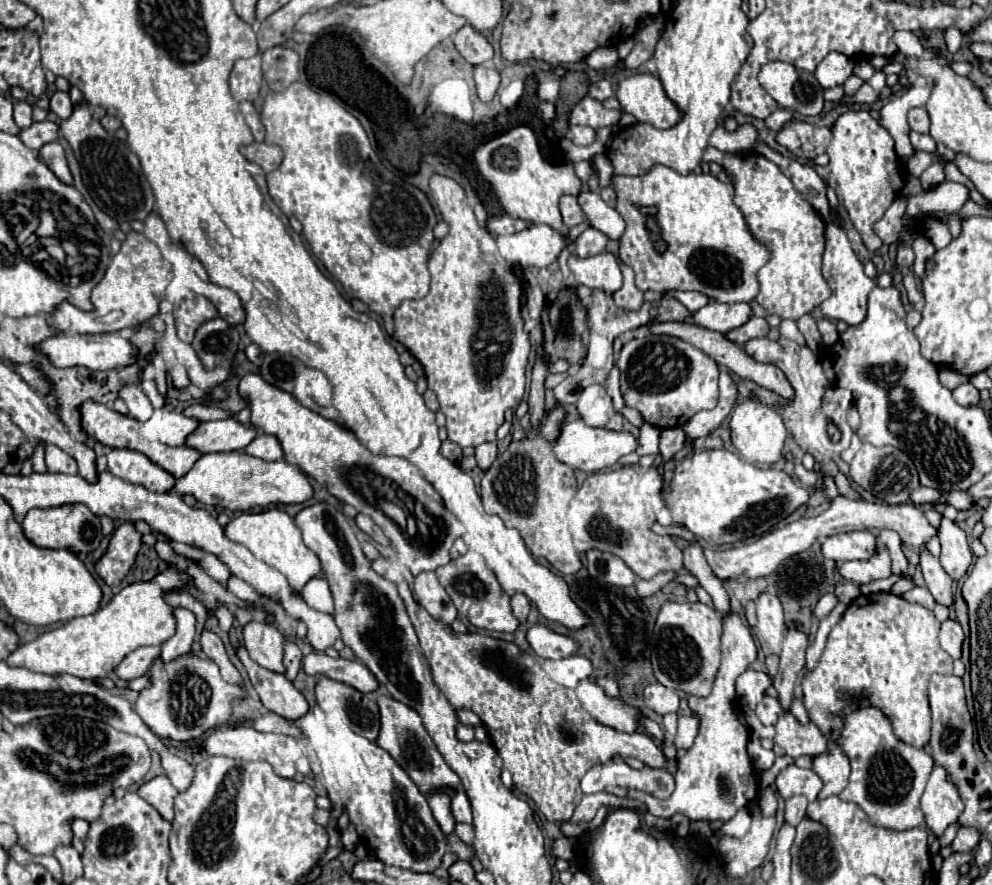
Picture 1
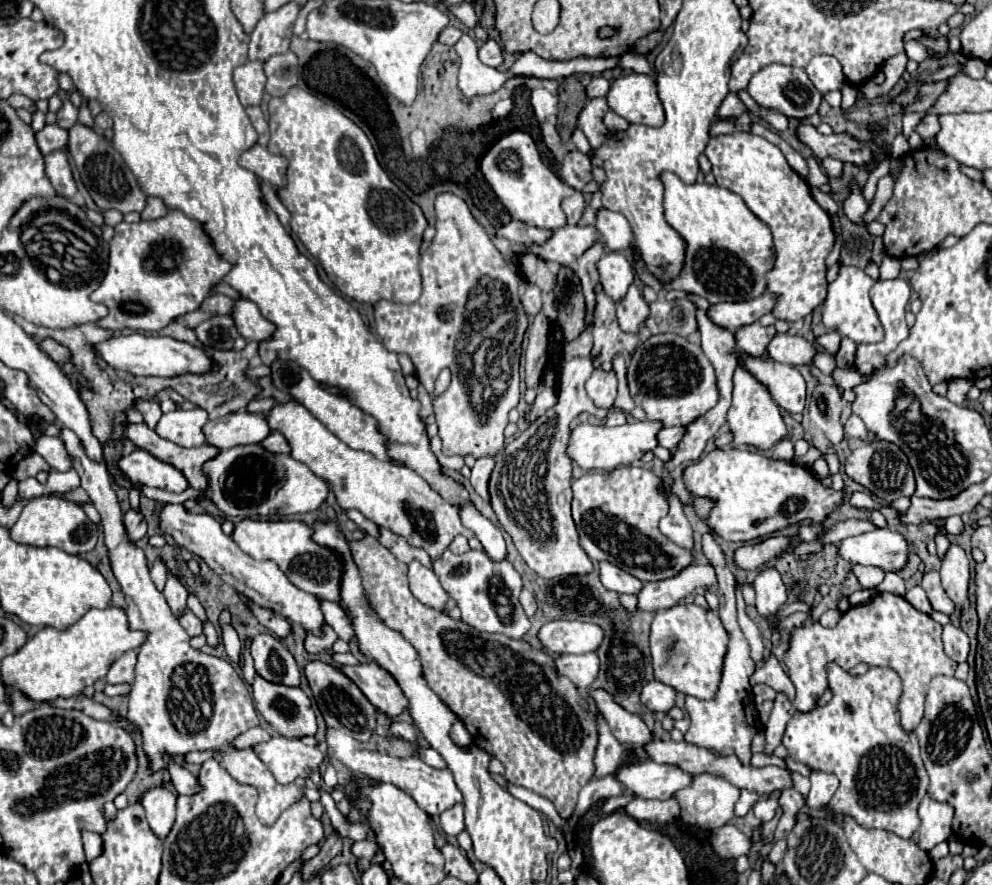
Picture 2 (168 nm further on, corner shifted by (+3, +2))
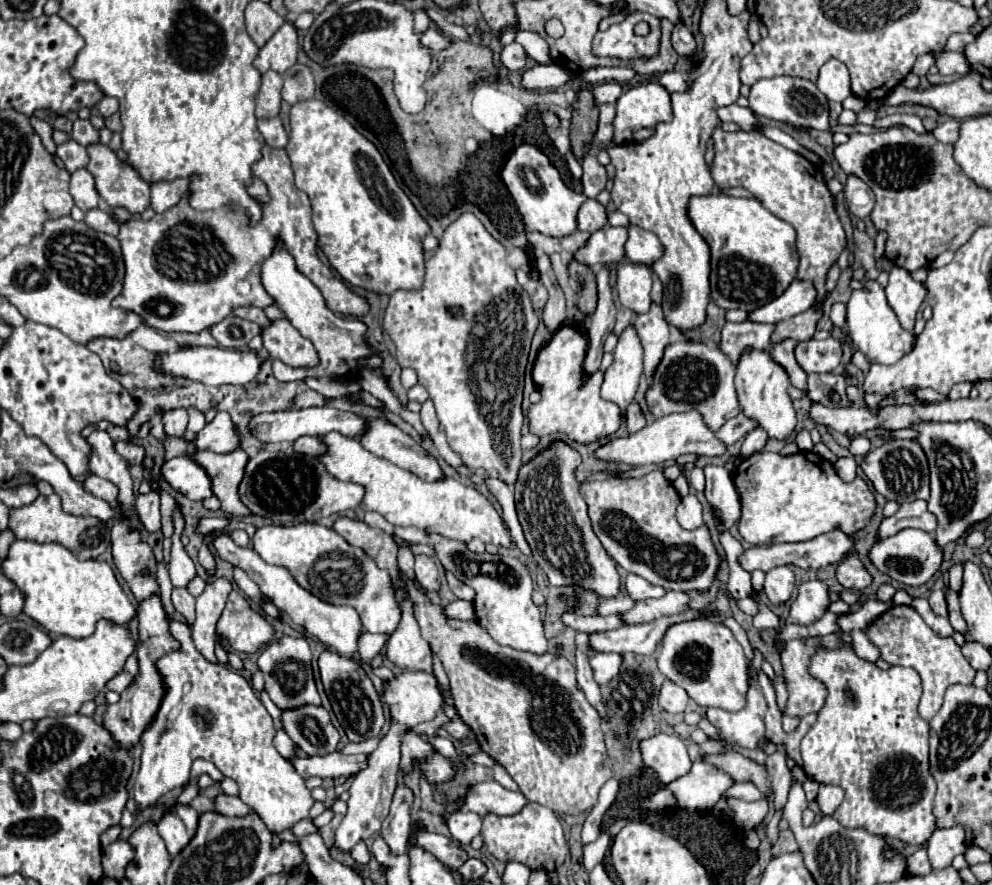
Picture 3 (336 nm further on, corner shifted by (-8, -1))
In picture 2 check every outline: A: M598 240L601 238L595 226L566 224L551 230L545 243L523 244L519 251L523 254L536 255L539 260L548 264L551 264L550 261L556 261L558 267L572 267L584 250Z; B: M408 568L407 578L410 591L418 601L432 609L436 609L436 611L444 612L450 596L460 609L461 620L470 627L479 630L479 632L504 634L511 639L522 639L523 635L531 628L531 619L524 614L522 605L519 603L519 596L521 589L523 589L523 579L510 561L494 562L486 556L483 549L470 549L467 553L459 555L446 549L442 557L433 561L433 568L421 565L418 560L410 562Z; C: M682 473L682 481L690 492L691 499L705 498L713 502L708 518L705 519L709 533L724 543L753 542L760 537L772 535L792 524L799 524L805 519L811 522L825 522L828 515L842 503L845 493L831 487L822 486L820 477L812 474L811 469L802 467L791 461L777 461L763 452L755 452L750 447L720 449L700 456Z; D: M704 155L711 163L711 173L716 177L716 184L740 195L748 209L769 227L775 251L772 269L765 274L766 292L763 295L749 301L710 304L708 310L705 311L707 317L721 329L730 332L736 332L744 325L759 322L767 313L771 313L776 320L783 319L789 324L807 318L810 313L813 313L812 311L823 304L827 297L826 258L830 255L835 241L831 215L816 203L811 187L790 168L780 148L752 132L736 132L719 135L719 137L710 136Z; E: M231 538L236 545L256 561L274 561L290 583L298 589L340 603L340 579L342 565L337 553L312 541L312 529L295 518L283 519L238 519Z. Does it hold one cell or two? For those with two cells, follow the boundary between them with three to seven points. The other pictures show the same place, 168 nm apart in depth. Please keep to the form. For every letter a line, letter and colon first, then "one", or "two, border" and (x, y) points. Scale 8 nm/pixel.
A: one
B: two, border (433, 568), (433, 573), (448, 596)
C: one
D: two, border (766, 292), (770, 292), (775, 297), (771, 312)
E: one

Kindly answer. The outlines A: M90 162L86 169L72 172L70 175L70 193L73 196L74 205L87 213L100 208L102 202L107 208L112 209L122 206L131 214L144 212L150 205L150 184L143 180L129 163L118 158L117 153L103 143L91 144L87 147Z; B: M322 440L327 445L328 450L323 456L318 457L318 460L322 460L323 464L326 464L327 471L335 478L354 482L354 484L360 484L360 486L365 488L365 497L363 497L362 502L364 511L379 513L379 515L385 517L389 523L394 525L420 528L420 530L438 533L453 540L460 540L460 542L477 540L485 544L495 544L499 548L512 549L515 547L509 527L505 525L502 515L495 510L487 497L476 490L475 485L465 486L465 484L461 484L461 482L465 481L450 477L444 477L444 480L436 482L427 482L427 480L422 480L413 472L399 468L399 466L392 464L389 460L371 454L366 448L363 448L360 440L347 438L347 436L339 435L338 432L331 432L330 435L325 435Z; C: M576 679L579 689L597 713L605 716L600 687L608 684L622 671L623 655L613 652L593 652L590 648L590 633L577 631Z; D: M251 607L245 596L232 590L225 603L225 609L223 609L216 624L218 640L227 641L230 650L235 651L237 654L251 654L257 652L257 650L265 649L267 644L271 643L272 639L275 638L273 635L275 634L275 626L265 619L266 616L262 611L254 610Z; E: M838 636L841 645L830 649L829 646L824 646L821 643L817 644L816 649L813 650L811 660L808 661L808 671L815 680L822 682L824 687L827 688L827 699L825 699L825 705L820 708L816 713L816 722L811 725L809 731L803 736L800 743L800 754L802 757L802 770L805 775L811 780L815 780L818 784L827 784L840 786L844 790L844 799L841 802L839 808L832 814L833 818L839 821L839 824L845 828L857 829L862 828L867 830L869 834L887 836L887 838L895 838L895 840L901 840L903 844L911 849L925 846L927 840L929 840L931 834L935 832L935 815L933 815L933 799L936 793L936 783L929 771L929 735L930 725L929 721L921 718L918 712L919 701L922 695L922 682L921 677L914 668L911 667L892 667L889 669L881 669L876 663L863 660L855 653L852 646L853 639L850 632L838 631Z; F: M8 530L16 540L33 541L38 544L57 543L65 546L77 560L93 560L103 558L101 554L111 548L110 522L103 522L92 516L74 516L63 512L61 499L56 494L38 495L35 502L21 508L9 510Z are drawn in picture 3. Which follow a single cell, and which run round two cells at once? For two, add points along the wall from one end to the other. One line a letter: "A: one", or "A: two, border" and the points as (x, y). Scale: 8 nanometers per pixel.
A: two, border (86, 168), (94, 180), (96, 192), (101, 202)
B: one
C: two, border (593, 652), (589, 656), (589, 665), (593, 679), (600, 686)
D: one
E: one
F: one

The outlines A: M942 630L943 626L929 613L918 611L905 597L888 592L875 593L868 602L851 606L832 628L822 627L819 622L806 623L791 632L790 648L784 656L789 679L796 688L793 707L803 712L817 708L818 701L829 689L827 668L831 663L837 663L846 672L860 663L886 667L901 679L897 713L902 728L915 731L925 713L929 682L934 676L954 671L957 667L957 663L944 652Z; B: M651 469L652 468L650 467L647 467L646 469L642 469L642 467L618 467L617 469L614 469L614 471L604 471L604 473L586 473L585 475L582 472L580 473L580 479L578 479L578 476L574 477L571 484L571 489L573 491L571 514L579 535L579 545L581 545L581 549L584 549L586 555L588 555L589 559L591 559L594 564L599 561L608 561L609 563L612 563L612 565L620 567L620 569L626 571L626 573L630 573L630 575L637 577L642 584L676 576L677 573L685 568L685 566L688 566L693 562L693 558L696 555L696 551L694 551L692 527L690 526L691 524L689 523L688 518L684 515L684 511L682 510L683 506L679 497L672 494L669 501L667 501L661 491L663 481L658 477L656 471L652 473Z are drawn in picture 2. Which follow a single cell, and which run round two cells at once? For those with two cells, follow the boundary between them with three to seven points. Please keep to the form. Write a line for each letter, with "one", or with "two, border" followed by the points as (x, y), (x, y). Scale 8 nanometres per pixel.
A: one
B: two, border (668, 501), (667, 512), (658, 522), (658, 529), (670, 540), (685, 548), (692, 558)

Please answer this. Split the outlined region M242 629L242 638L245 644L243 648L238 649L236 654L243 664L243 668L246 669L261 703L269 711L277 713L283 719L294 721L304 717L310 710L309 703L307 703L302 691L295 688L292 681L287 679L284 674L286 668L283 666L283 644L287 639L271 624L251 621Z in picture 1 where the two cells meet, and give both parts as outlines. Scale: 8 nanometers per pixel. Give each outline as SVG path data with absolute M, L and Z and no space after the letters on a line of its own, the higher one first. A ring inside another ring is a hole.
M251 621L242 627L244 648L259 666L275 673L286 673L283 666L284 636L271 624Z
M246 648L236 652L243 668L249 675L253 687L264 707L279 717L294 721L304 717L310 710L301 690L294 687L285 674L268 671L249 657Z

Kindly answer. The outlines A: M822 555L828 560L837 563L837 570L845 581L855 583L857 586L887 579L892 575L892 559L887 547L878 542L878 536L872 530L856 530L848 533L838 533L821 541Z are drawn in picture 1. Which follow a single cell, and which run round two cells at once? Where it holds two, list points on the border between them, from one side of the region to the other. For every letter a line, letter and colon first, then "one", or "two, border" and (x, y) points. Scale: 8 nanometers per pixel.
A: two, border (879, 543), (868, 559), (846, 560), (838, 565)

